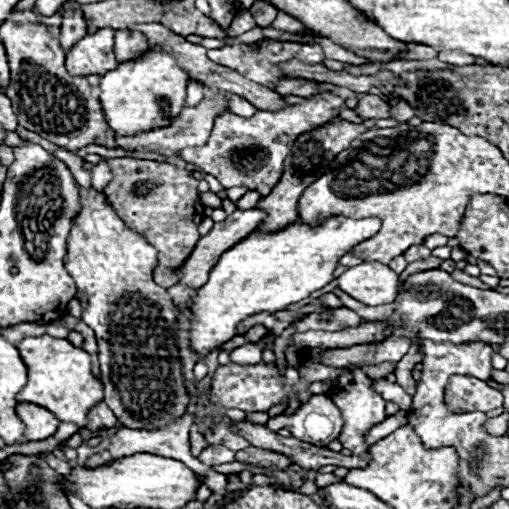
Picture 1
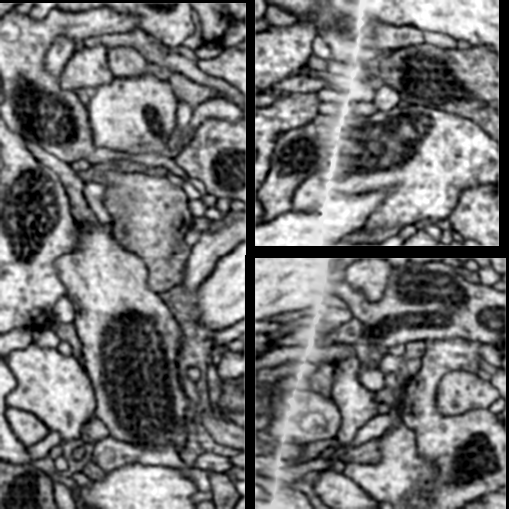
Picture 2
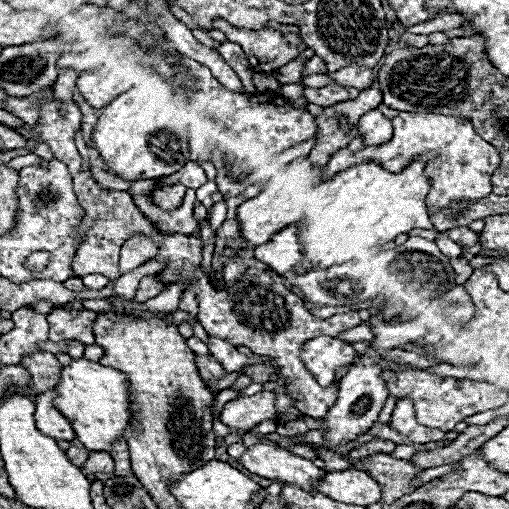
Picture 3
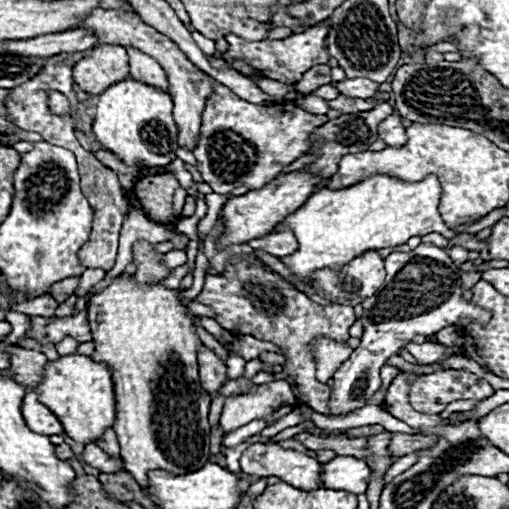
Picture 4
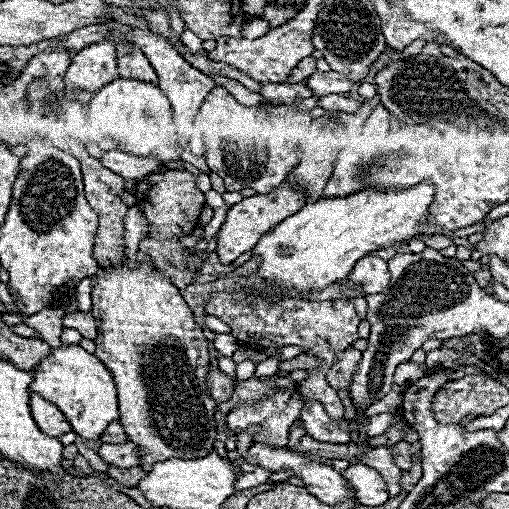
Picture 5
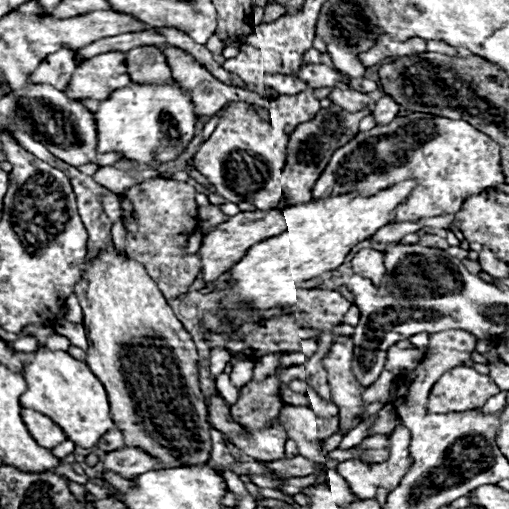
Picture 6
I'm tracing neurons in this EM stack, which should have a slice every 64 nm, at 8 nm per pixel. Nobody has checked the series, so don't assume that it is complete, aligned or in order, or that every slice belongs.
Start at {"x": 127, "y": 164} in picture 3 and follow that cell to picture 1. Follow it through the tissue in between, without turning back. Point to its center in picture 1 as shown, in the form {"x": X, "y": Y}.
{"x": 141, "y": 94}

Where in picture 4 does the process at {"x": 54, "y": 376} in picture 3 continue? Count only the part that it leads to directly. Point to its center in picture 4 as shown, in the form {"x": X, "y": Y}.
{"x": 27, "y": 364}

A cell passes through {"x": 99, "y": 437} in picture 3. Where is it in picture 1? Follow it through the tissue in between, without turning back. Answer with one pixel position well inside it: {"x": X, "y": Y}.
{"x": 59, "y": 377}

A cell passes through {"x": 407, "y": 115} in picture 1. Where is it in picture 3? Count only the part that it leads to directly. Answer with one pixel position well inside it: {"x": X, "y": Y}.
{"x": 375, "y": 129}

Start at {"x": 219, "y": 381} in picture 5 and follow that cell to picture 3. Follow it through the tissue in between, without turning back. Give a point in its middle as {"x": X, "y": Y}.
{"x": 211, "y": 371}

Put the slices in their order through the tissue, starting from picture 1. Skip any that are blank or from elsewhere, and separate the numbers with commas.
1, 2, 6, 5, 4, 3

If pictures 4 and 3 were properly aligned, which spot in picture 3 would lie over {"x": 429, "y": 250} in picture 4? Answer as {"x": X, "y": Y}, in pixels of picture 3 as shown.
{"x": 418, "y": 245}

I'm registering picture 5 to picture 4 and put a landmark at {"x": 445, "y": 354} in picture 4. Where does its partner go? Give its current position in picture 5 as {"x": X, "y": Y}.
{"x": 462, "y": 358}

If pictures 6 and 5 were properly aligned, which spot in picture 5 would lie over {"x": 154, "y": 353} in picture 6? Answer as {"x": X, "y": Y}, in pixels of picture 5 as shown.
{"x": 163, "y": 341}

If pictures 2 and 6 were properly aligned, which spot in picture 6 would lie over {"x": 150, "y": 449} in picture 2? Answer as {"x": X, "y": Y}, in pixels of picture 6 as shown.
{"x": 169, "y": 452}

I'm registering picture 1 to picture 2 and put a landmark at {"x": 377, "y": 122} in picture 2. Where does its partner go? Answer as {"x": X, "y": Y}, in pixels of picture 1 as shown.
{"x": 387, "y": 139}

